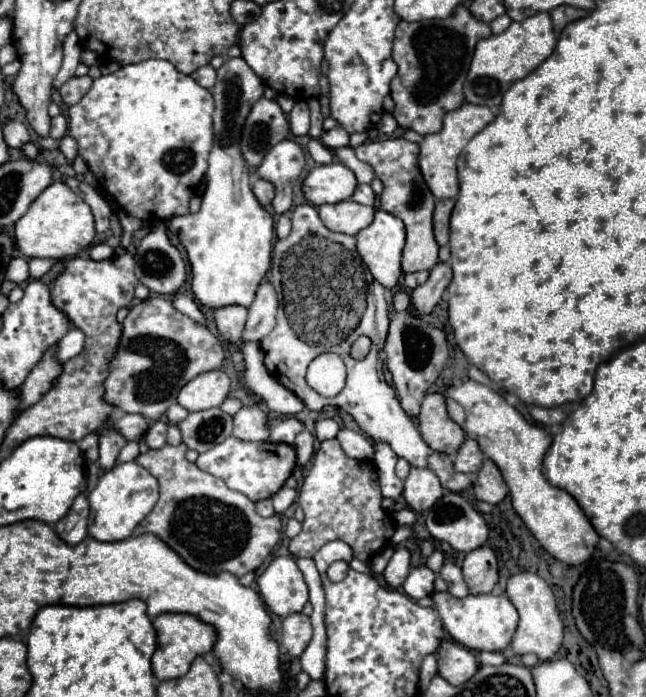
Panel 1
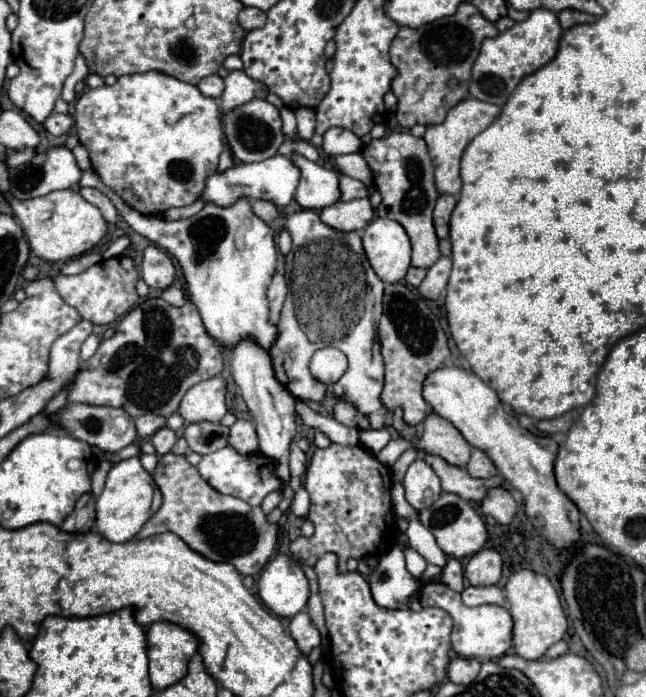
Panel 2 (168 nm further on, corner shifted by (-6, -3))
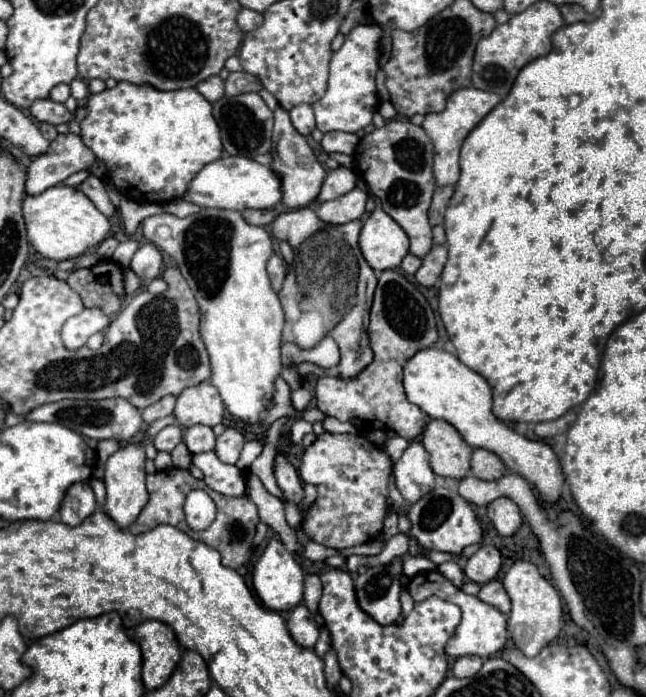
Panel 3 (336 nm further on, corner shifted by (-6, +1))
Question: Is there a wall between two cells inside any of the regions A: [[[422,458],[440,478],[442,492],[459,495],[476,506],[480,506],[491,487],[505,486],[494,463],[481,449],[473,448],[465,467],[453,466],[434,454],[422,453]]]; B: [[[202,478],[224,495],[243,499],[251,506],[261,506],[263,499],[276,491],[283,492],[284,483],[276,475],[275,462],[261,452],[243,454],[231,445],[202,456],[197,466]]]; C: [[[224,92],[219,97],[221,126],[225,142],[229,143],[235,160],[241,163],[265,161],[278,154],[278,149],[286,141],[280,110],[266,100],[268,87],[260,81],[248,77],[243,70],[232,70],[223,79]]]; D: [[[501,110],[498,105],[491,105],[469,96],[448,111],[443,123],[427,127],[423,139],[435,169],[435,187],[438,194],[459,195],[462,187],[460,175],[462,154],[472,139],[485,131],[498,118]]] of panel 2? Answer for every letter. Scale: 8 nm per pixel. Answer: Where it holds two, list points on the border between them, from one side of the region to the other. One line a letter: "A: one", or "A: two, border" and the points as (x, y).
A: two, border (464, 467), (473, 477), (484, 478), (496, 475)
B: one
C: two, border (265, 98), (256, 97), (249, 99), (241, 105), (221, 114)
D: one

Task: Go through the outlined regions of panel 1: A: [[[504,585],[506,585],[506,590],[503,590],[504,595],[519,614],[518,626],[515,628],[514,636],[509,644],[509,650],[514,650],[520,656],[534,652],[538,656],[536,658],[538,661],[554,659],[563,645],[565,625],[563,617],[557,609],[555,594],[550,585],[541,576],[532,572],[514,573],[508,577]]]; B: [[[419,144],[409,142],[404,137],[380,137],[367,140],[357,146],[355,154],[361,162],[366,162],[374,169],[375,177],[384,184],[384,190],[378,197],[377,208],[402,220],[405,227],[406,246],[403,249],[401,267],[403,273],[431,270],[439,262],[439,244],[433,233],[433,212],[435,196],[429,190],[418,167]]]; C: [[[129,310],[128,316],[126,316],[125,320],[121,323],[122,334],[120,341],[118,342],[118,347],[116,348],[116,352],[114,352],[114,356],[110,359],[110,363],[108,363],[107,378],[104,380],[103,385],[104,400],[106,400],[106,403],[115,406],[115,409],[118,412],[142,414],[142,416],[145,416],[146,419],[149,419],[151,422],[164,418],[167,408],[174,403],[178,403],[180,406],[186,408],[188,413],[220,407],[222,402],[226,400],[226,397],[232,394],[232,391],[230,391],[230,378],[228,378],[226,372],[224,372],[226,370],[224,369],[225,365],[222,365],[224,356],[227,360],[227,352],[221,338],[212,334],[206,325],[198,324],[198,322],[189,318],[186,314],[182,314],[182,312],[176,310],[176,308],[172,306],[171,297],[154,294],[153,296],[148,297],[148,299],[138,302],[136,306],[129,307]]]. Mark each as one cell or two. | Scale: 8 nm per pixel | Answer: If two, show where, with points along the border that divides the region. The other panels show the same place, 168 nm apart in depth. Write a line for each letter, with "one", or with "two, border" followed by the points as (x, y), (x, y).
A: one
B: one
C: two, border (223, 368), (198, 373), (177, 393), (177, 402)

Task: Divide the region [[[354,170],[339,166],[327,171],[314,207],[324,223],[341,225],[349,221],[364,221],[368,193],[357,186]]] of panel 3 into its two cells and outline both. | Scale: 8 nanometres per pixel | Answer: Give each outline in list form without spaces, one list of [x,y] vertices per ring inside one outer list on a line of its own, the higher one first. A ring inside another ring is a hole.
[[[339,166],[337,169],[327,171],[321,191],[315,199],[316,205],[337,199],[340,195],[352,191],[357,186],[356,179],[357,174],[354,170],[346,167]]]
[[[356,186],[352,191],[340,195],[337,199],[324,201],[314,207],[315,213],[324,223],[341,225],[349,221],[364,221],[367,212],[365,211],[368,193]]]

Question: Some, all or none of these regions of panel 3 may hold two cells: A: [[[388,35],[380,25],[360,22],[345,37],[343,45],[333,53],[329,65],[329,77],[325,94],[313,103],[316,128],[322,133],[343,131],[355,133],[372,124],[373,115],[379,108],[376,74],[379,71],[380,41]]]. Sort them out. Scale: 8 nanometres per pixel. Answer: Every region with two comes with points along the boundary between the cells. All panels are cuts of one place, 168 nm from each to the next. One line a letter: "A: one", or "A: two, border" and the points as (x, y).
A: one

